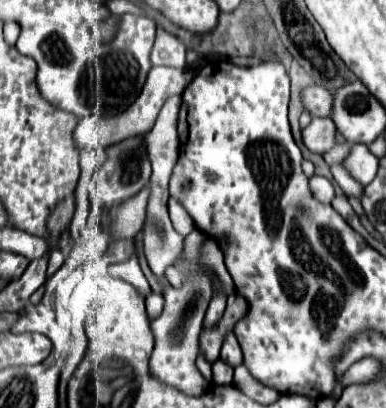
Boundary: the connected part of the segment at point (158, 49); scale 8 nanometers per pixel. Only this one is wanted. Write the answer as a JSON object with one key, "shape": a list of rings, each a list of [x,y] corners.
{"shape":[[[158,28],[156,42],[152,48],[152,66],[172,66],[172,68],[184,68],[186,66],[186,48],[184,44],[168,34],[166,30]]]}

